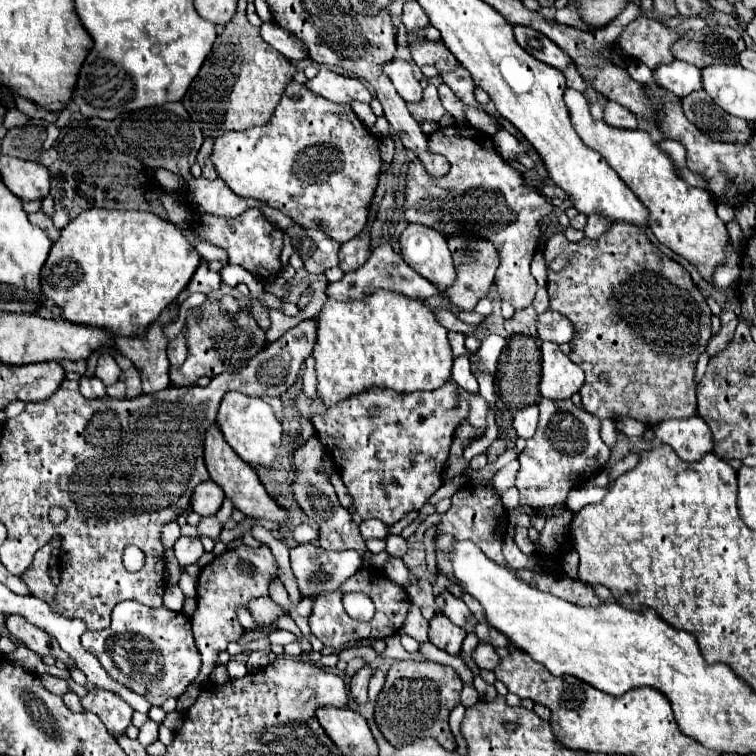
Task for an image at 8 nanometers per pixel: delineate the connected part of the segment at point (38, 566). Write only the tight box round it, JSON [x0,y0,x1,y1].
[21,544,57,604]

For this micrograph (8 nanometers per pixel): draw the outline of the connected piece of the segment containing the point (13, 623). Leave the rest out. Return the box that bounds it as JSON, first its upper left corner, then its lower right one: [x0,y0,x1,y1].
[5,616,75,668]

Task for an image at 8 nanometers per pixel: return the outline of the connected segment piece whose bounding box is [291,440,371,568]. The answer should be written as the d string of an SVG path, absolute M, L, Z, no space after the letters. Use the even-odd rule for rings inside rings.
M315 440L315 446L303 446L295 452L295 458L293 458L293 494L295 494L295 500L299 502L299 506L303 508L303 512L313 518L317 524L319 524L319 544L321 548L327 548L327 550L357 550L359 556L361 556L361 566L363 568L371 568L371 560L367 558L369 550L365 546L365 540L361 538L359 534L359 526L353 522L349 510L345 510L339 500L337 500L337 494L333 490L333 484L327 480L327 476L321 472L321 458L323 458L323 446Z

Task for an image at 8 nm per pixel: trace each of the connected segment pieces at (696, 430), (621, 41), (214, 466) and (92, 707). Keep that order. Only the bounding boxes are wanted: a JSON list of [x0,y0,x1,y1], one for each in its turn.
[[651,416,713,462],[615,16,687,70],[203,424,287,524],[81,688,135,738]]

